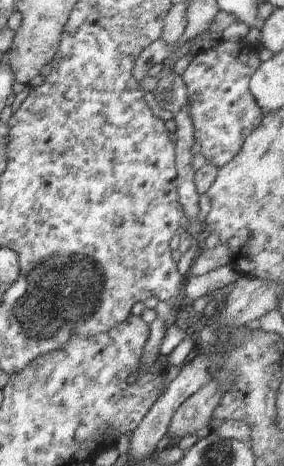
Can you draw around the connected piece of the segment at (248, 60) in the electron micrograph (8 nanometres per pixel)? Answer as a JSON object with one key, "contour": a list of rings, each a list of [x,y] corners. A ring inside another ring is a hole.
{"contour":[[[221,41],[216,46],[196,52],[194,59],[180,76],[187,87],[188,115],[192,120],[194,142],[201,146],[200,153],[206,158],[206,162],[217,168],[235,158],[247,135],[261,124],[266,113],[249,90],[249,81],[260,64],[260,55],[251,50],[249,42]]]}

